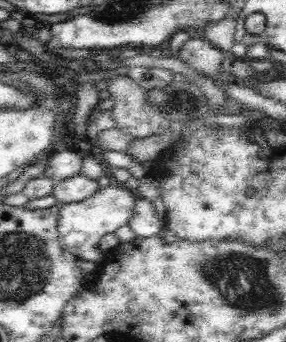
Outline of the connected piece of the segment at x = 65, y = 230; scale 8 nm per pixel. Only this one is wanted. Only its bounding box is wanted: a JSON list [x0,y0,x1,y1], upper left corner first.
[58,187,135,262]

